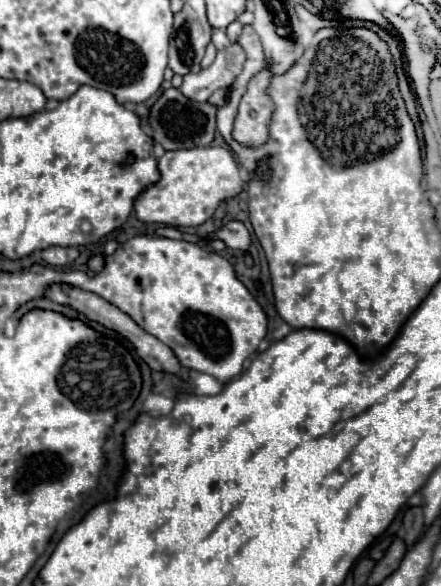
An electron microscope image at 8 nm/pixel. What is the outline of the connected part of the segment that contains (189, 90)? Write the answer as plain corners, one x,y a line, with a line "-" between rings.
232,43
230,47
218,51
216,61
208,69
184,75
180,91
192,101
206,101
216,89
228,89
236,81
244,61
244,49
238,43

